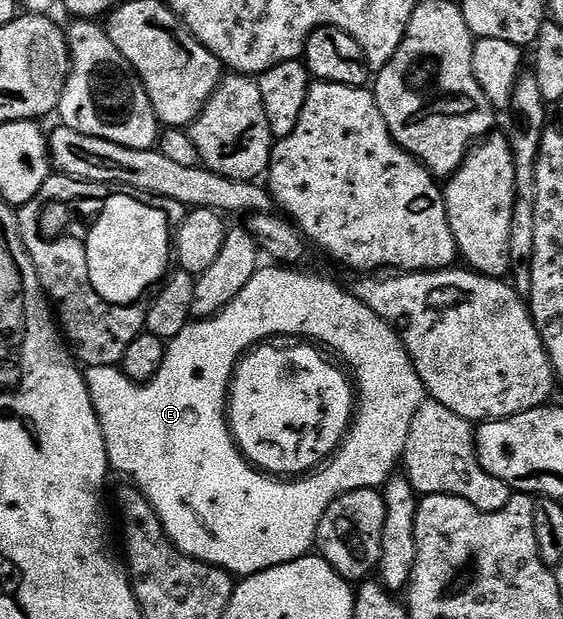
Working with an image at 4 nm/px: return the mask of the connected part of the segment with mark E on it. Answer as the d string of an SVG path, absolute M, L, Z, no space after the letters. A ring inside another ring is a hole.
M284 265L261 266L260 270L254 273L254 277L250 277L246 289L242 289L242 293L238 293L238 297L234 297L234 301L230 301L226 309L222 309L217 315L210 316L209 319L189 322L188 327L182 329L182 333L178 333L178 337L174 337L167 344L162 365L156 376L148 382L135 383L133 379L124 375L119 366L89 367L84 371L84 380L90 393L90 401L94 405L94 413L100 422L102 437L106 441L109 468L113 472L121 471L128 478L125 480L131 481L136 490L141 491L148 498L148 504L156 510L156 516L160 518L160 524L164 526L169 541L183 555L189 555L192 559L227 571L233 577L257 575L266 569L286 565L290 561L309 554L316 541L318 525L326 509L330 509L334 500L354 489L383 488L401 466L406 437L410 433L410 421L414 421L414 413L418 413L418 405L422 405L426 398L424 382L418 377L408 356L408 350L405 349L404 342L400 340L395 327L382 317L378 317L378 313L362 305L362 301L354 298L351 290L344 288L343 291L338 284L331 283L320 275L303 275L300 269L289 269ZM314 335L338 347L358 367L362 375L360 379L362 389L352 387L350 379L340 371L340 367L332 359L324 359L324 351L314 347ZM270 349L296 349L296 351L274 353ZM294 369L318 369L316 375L322 377L322 379L314 379L316 397L322 397L322 409L316 409L318 411L316 417L308 417L308 413L298 413L298 407L304 407L304 405L294 403ZM344 431L354 431L354 435L348 441L342 455Z

